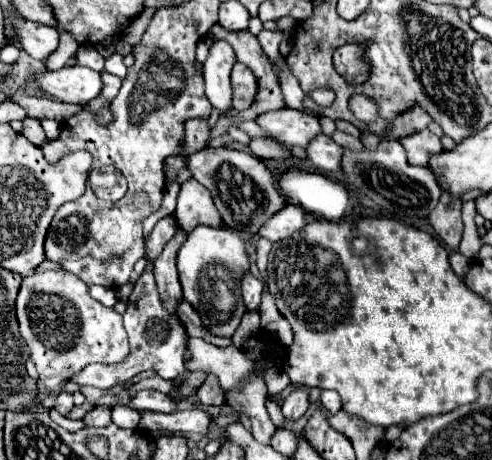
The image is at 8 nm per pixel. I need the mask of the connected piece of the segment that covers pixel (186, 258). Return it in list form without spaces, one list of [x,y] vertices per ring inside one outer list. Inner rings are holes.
[[[199,226],[191,234],[187,234],[187,240],[183,242],[177,254],[183,298],[193,306],[197,306],[203,326],[209,330],[209,334],[217,338],[233,338],[235,330],[239,328],[241,316],[247,310],[245,304],[241,304],[241,292],[237,282],[241,276],[239,268],[245,266],[249,266],[245,244],[239,238],[239,234],[231,232],[229,228],[215,230],[209,226]],[[217,264],[223,264],[221,272],[217,270]]]

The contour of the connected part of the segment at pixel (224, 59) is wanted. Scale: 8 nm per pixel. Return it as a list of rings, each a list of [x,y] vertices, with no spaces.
[[[213,40],[209,48],[209,56],[203,64],[205,78],[205,94],[209,102],[219,108],[219,112],[231,110],[231,84],[229,74],[237,56],[233,56],[233,48],[225,44],[225,40]]]

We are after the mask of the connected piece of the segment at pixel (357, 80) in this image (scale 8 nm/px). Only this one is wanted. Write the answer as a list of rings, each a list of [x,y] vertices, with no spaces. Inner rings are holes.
[[[351,44],[349,50],[337,50],[337,52],[333,54],[337,72],[339,72],[349,84],[361,84],[361,82],[367,80],[369,68],[363,64],[363,54],[361,54],[361,50],[363,50],[363,46]]]

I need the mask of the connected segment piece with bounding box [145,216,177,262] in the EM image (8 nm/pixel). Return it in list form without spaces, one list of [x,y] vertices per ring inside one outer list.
[[[165,216],[165,218],[161,218],[157,224],[155,224],[155,228],[151,230],[151,234],[149,236],[145,236],[145,258],[149,260],[149,262],[153,262],[161,252],[163,252],[163,248],[165,248],[165,244],[173,238],[173,234],[175,234],[175,218],[171,218],[171,216]]]

